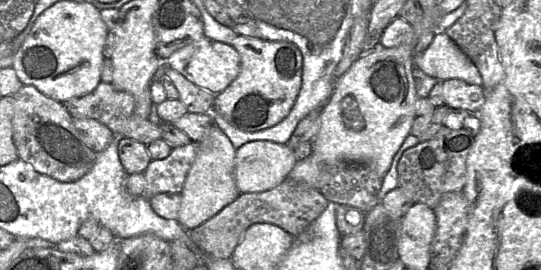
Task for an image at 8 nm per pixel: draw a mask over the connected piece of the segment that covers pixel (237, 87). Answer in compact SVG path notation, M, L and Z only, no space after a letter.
M237 35L231 44L239 53L241 68L236 79L214 97L213 114L219 114L232 126L247 132L272 127L291 111L302 83L303 56L287 41L269 41Z

